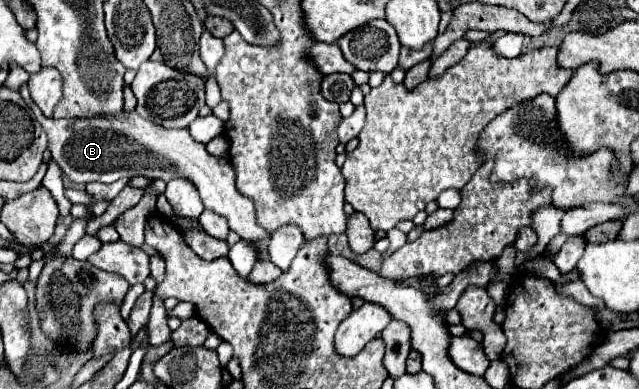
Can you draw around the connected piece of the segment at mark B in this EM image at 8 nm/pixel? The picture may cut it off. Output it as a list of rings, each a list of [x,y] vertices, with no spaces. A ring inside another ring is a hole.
[[[136,111],[118,113],[118,117],[92,117],[92,119],[40,119],[50,143],[48,149],[52,159],[74,183],[102,181],[112,183],[120,177],[148,177],[170,181],[184,177],[192,181],[200,193],[200,199],[206,209],[228,219],[228,225],[242,241],[248,241],[256,247],[260,261],[270,261],[268,243],[270,233],[256,223],[254,205],[236,189],[236,173],[228,157],[212,157],[202,143],[196,143],[188,129],[164,129],[144,121]]]

